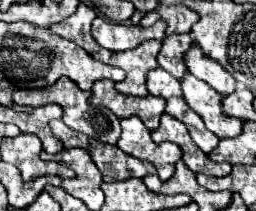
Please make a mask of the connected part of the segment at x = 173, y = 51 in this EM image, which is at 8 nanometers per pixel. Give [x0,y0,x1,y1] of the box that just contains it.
[158,34,192,78]

